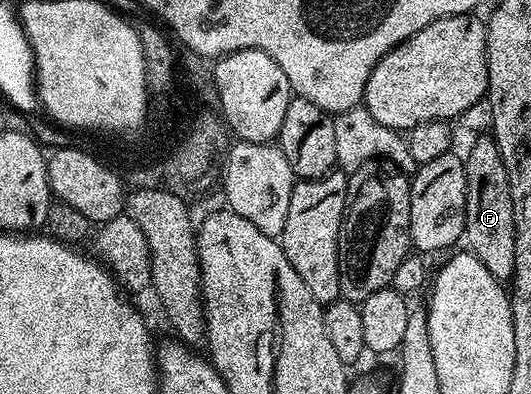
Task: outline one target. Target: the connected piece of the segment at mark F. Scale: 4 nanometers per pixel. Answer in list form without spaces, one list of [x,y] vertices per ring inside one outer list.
[[[494,137],[479,138],[471,146],[471,151],[465,154],[465,165],[467,167],[467,203],[465,204],[465,242],[468,242],[470,253],[477,256],[477,260],[481,260],[481,264],[485,264],[485,268],[489,268],[489,272],[494,278],[507,280],[514,275],[515,272],[515,209],[513,208],[513,200],[511,199],[511,189],[509,188],[509,172],[505,172],[505,164],[501,160],[501,152],[497,148]]]

